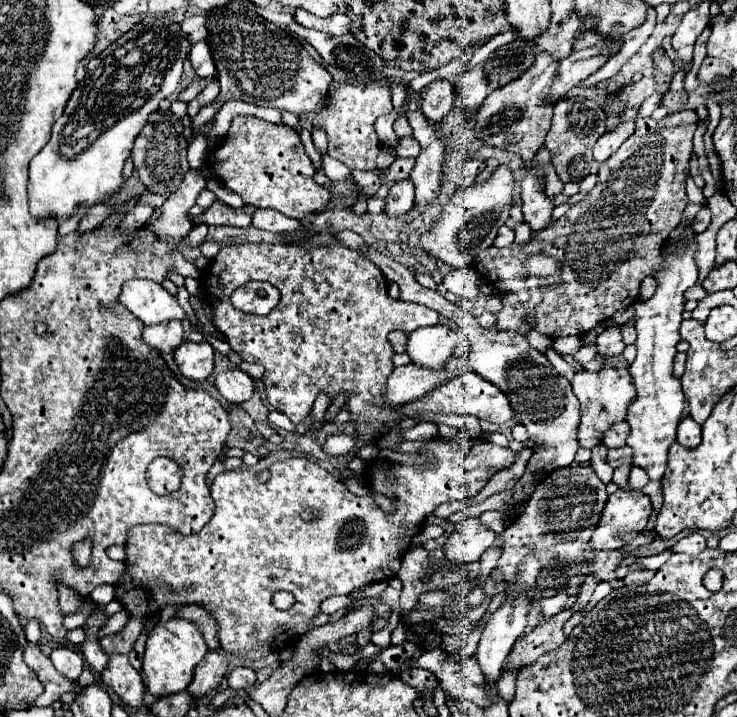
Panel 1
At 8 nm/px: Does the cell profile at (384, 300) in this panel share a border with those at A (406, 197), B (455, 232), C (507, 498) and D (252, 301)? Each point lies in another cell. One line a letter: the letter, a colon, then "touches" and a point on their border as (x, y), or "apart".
A: apart
B: apart
C: touches (373, 264)
D: touches (251, 313)

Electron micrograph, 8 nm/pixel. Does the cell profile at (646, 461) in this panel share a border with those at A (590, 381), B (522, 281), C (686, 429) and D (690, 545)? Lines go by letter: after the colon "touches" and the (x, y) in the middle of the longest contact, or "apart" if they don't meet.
A: touches (635, 390)
B: touches (658, 255)
C: touches (676, 430)
D: apart

